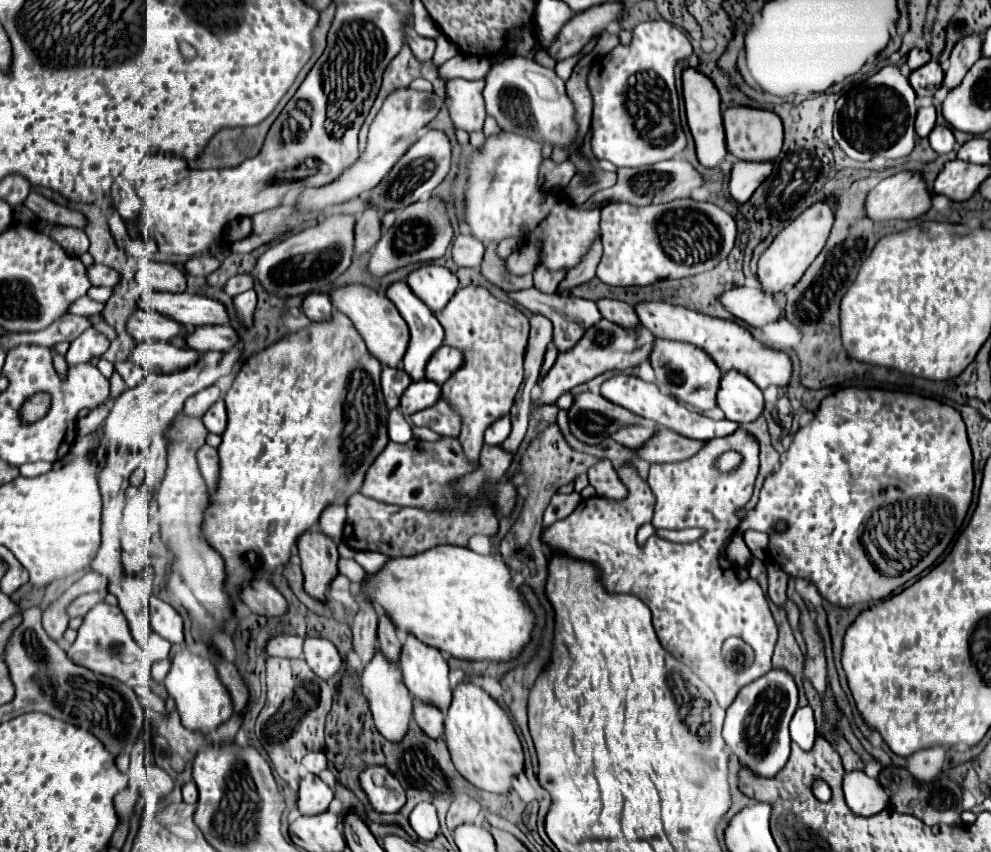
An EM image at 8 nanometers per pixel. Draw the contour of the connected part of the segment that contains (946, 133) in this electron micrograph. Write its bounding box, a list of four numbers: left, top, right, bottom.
[928,125,954,155]

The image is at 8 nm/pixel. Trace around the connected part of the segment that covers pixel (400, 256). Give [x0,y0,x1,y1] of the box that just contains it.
[368,195,454,277]

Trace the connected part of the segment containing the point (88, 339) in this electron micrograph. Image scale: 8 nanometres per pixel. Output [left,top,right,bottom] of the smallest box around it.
[66,327,110,365]

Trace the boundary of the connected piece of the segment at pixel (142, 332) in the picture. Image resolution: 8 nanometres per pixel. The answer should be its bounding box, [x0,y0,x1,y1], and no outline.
[126,311,186,343]

